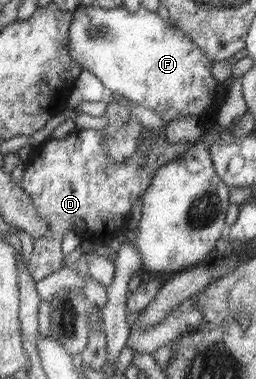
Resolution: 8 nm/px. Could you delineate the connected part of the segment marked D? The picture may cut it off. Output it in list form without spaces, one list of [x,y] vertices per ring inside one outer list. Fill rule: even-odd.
[[[75,129],[66,137],[50,138],[42,145],[36,145],[20,180],[20,186],[36,203],[40,217],[48,225],[48,234],[33,242],[34,248],[28,259],[32,278],[44,279],[51,273],[60,273],[68,265],[61,243],[69,231],[79,233],[83,240],[108,244],[112,237],[116,237],[118,229],[127,225],[132,207],[148,191],[157,169],[177,160],[194,144],[191,141],[170,142],[164,130],[160,133],[145,130],[137,153],[122,162],[114,162],[110,158],[102,141],[102,132],[98,129]]]

